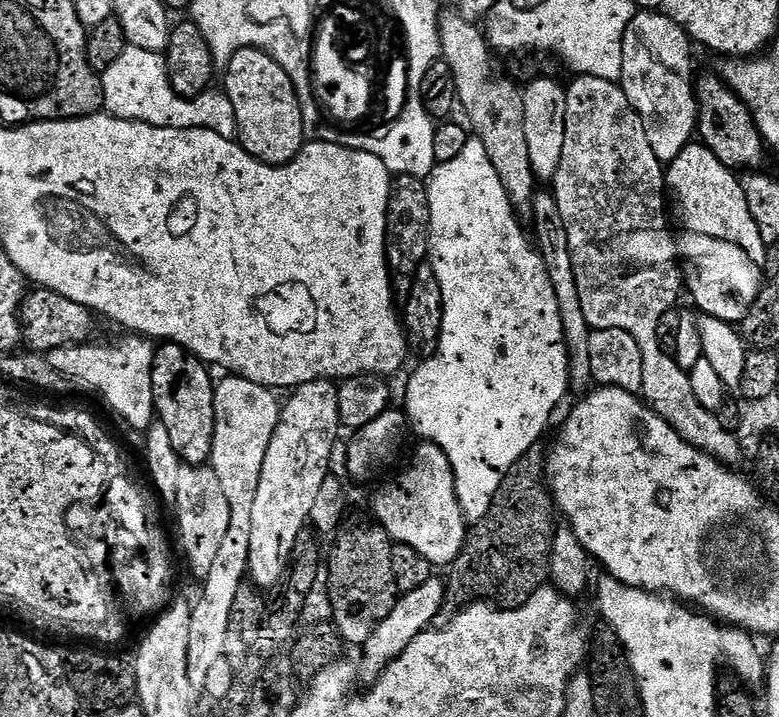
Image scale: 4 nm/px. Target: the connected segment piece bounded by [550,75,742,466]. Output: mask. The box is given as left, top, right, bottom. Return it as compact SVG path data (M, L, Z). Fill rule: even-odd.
M581 75L574 80L566 88L566 142L562 146L562 158L556 167L556 177L550 181L550 188L558 202L558 214L566 230L582 314L586 314L589 328L626 330L634 342L638 342L638 350L642 350L640 392L659 419L665 420L690 446L714 457L721 464L736 466L736 463L741 463L742 457L735 432L725 430L718 422L716 413L703 408L694 398L688 373L676 365L675 355L668 353L667 356L660 345L660 319L675 306L680 288L682 292L678 240L666 211L665 165L654 154L650 142L646 142L646 130L640 116L630 106L617 81Z

